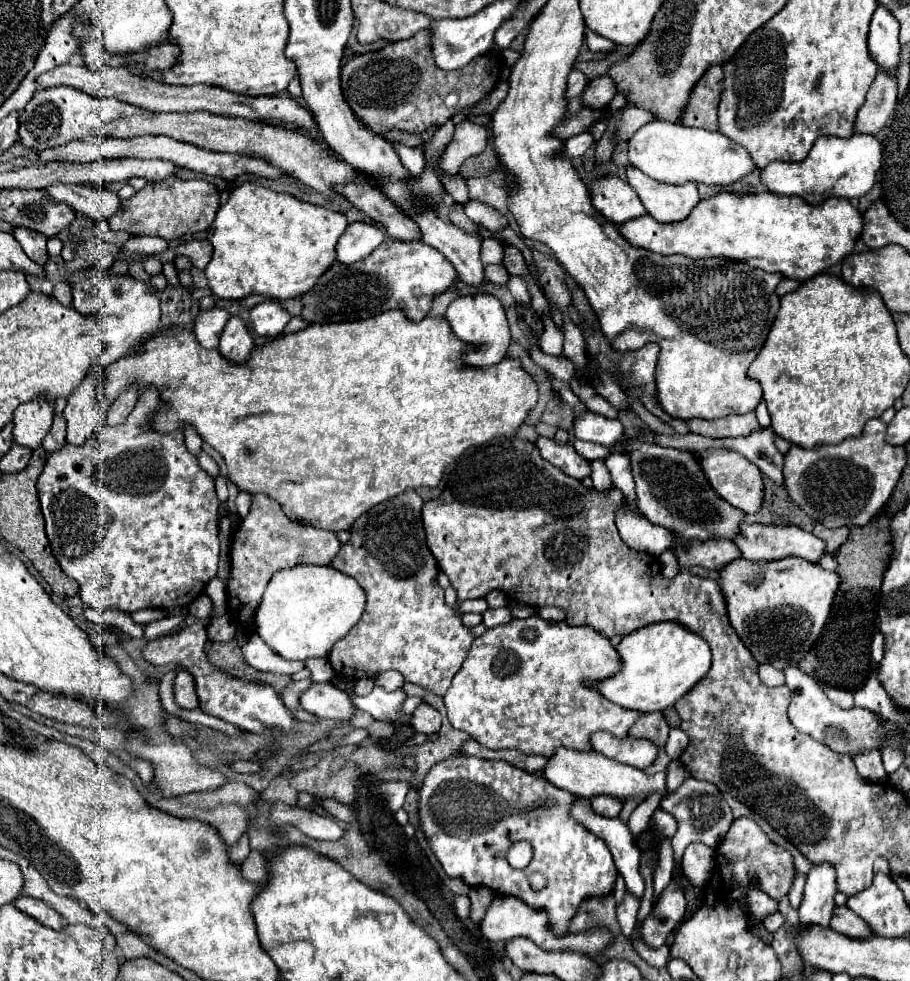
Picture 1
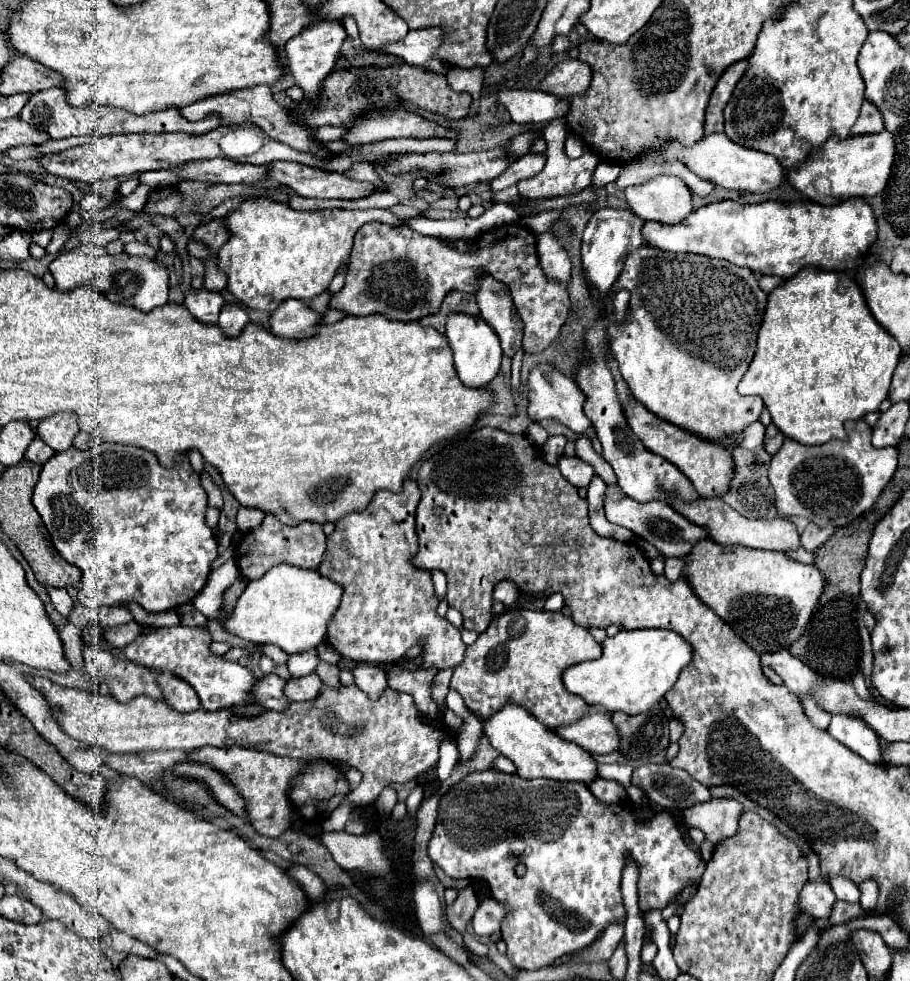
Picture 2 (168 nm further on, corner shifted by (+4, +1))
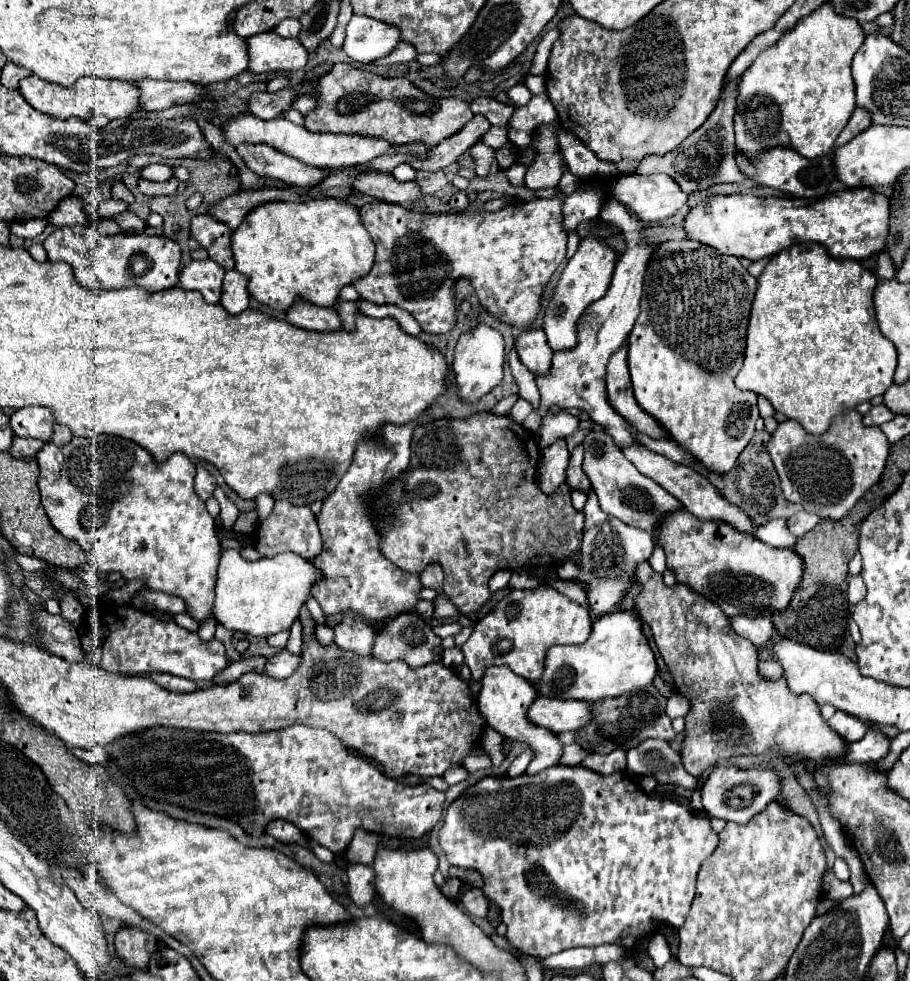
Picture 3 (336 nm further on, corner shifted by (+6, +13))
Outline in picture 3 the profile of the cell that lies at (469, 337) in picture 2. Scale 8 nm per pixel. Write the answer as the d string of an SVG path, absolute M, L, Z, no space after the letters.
M476 325L464 331L458 337L454 363L452 363L452 371L456 375L460 397L472 403L472 401L478 401L482 395L486 395L488 391L492 391L502 379L502 363L504 363L504 339L496 329L488 325Z

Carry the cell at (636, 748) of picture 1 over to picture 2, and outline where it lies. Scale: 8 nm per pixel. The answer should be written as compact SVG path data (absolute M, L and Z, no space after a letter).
M592 707L584 717L580 717L580 721L572 725L558 725L552 731L590 753L612 753L620 743L620 735L616 733L610 713L598 707Z

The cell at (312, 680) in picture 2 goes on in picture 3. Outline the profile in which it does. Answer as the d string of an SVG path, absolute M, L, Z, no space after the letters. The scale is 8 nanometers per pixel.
M284 649L284 651L280 651L276 657L268 659L268 663L266 663L266 673L268 673L272 679L286 679L286 677L290 677L290 675L300 667L300 661L302 661L302 657L292 655L292 653L288 653L288 651Z

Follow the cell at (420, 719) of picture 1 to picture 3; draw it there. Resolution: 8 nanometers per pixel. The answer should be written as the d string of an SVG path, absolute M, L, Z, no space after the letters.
M410 611L410 613L402 613L398 617L394 617L394 621L390 621L390 625L386 625L386 629L382 629L376 635L372 655L378 661L386 661L386 663L392 659L402 659L412 669L416 669L416 667L424 667L428 663L442 661L444 647L442 647L442 639L436 637L434 631L430 629L430 623L426 619L422 619L416 611Z

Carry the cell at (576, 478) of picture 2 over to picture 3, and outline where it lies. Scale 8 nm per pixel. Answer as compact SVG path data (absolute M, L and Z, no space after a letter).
M582 444L577 445L571 452L569 464L566 470L567 480L566 483L572 489L582 489L584 493L590 491L590 481L584 473L582 467L584 461L584 447Z

